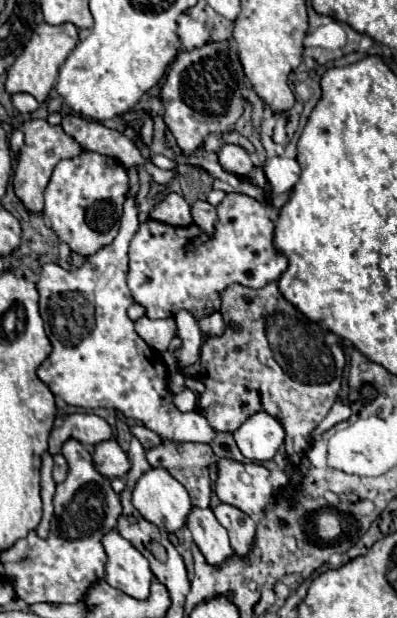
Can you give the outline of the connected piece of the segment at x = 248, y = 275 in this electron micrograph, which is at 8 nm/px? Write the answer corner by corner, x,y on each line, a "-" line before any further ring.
227,193
225,199
217,205
217,225
213,237
205,235
195,223
187,227
173,227
153,219
141,223
129,247
129,259
131,263
127,273
127,285
133,301
145,307
145,315
149,319
173,317
177,311
185,309
193,313
197,321
201,321
201,317
207,317
213,311
219,311
221,293
225,287
233,283
251,289
265,287
269,281
277,281
289,265
287,257
273,247
273,221
267,217
265,207
257,199
243,193

